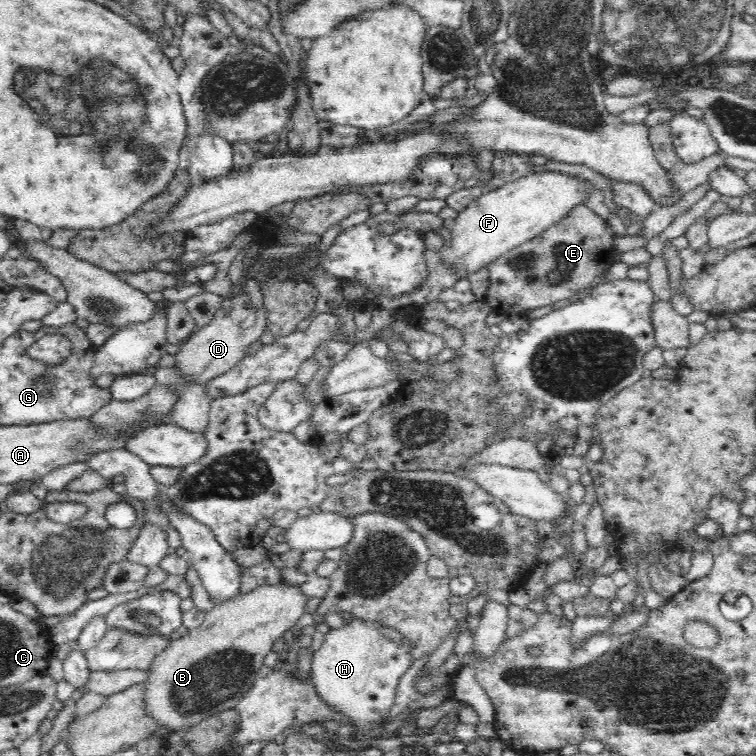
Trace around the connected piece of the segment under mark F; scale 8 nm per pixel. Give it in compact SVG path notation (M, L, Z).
M547 169L546 172L532 171L527 175L516 177L494 189L493 192L476 198L467 210L460 213L458 218L450 223L452 242L450 242L450 246L445 244L441 248L440 258L446 264L453 264L456 270L467 270L469 274L472 274L511 248L520 246L527 240L540 236L548 228L560 224L575 209L587 207L596 192L598 192L598 188L592 184L590 178L582 178L582 176L570 174L570 172L555 172Z

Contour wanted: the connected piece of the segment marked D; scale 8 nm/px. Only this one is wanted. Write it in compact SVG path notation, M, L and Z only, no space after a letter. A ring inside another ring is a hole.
M244 292L231 298L222 298L212 318L196 329L180 346L180 352L175 356L175 364L182 367L184 373L200 381L222 376L238 366L241 360L261 344L262 336L268 330L268 318L270 309L264 303L262 306L254 306L250 294Z

